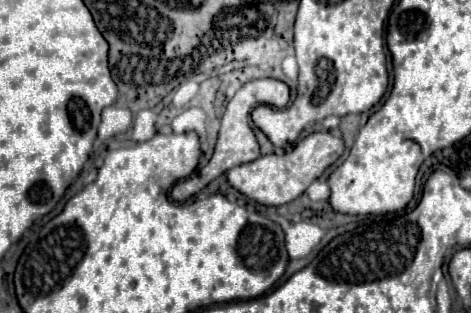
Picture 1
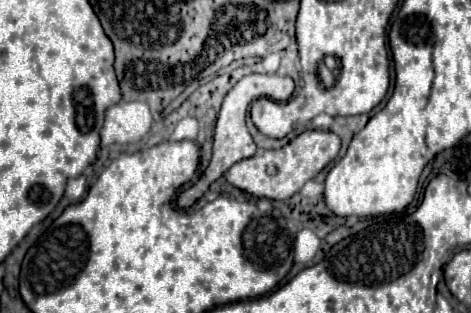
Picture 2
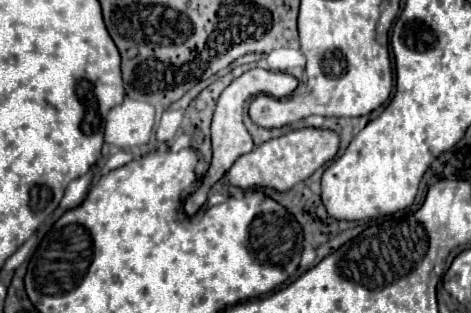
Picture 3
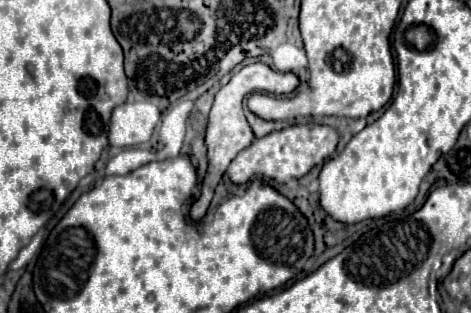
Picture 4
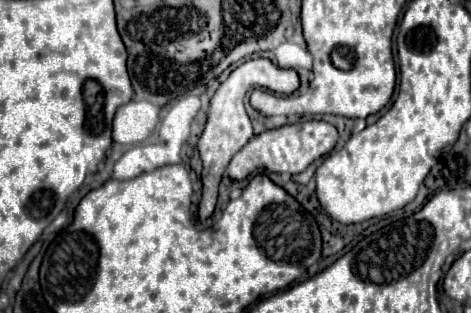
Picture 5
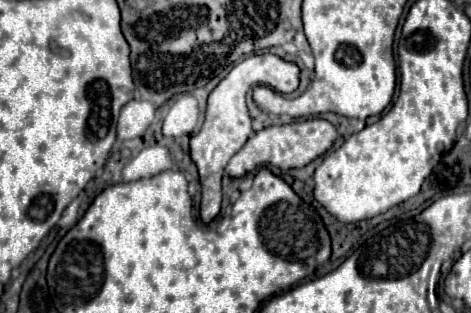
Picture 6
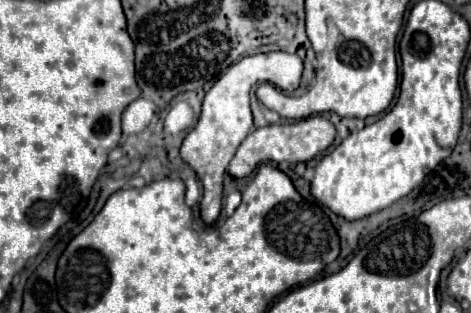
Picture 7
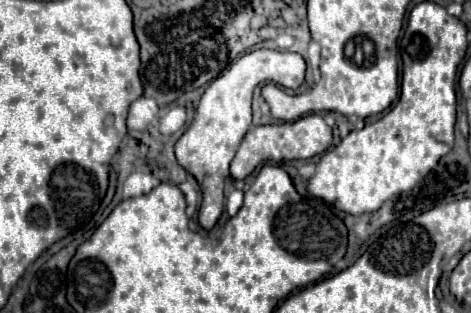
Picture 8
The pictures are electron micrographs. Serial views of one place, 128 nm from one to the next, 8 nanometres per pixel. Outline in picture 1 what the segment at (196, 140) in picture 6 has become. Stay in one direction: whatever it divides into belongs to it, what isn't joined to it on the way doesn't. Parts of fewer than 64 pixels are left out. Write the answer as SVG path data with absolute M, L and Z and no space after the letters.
M258 78L258 80L250 80L246 82L236 94L234 98L228 102L226 106L226 112L222 116L222 122L220 122L220 132L218 132L218 140L216 140L216 148L214 148L214 156L212 160L202 168L198 170L198 178L186 178L186 180L180 180L170 196L172 200L176 202L186 202L190 200L194 194L198 194L200 190L204 190L214 178L226 174L230 168L238 166L238 164L244 164L244 162L252 162L260 156L260 148L258 148L258 142L254 138L254 132L248 124L248 114L258 106L258 104L268 104L268 106L276 106L276 108L284 108L290 100L290 88L286 82L282 80L274 80L274 78Z

